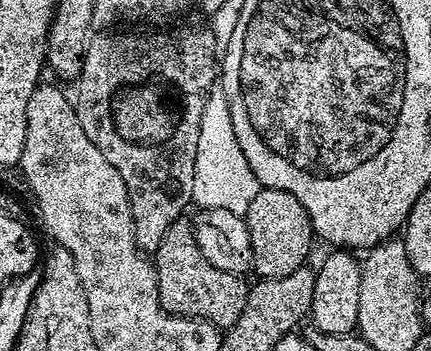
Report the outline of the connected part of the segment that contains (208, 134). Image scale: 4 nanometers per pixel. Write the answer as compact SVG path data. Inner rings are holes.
M212 92L201 115L201 135L197 139L197 159L193 171L192 202L199 209L220 209L243 215L260 188L257 175L253 175L245 159L245 151L241 151L241 143L237 143L227 99L222 92Z

